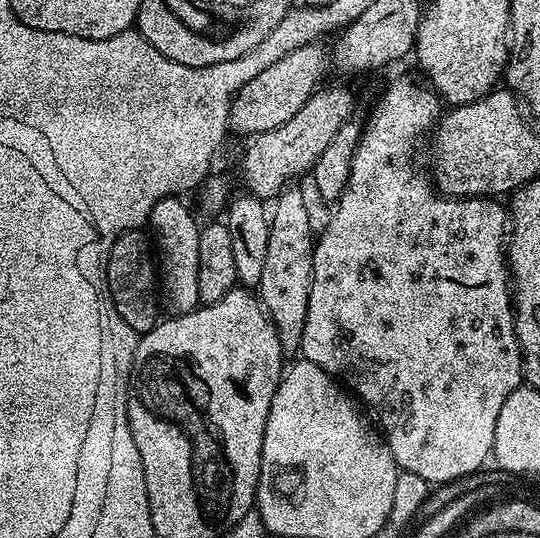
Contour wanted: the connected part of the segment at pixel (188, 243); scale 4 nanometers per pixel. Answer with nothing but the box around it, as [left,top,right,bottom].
[149,196,201,315]

